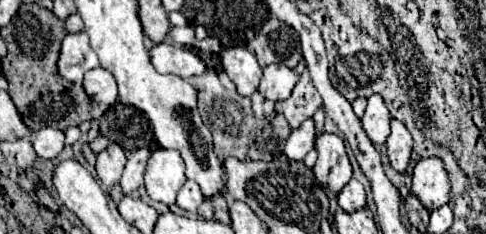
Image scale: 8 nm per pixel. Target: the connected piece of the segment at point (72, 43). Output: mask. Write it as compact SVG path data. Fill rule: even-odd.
M68 33L62 39L62 51L58 59L58 73L70 83L82 83L86 71L98 67L98 57L88 43L88 35Z

